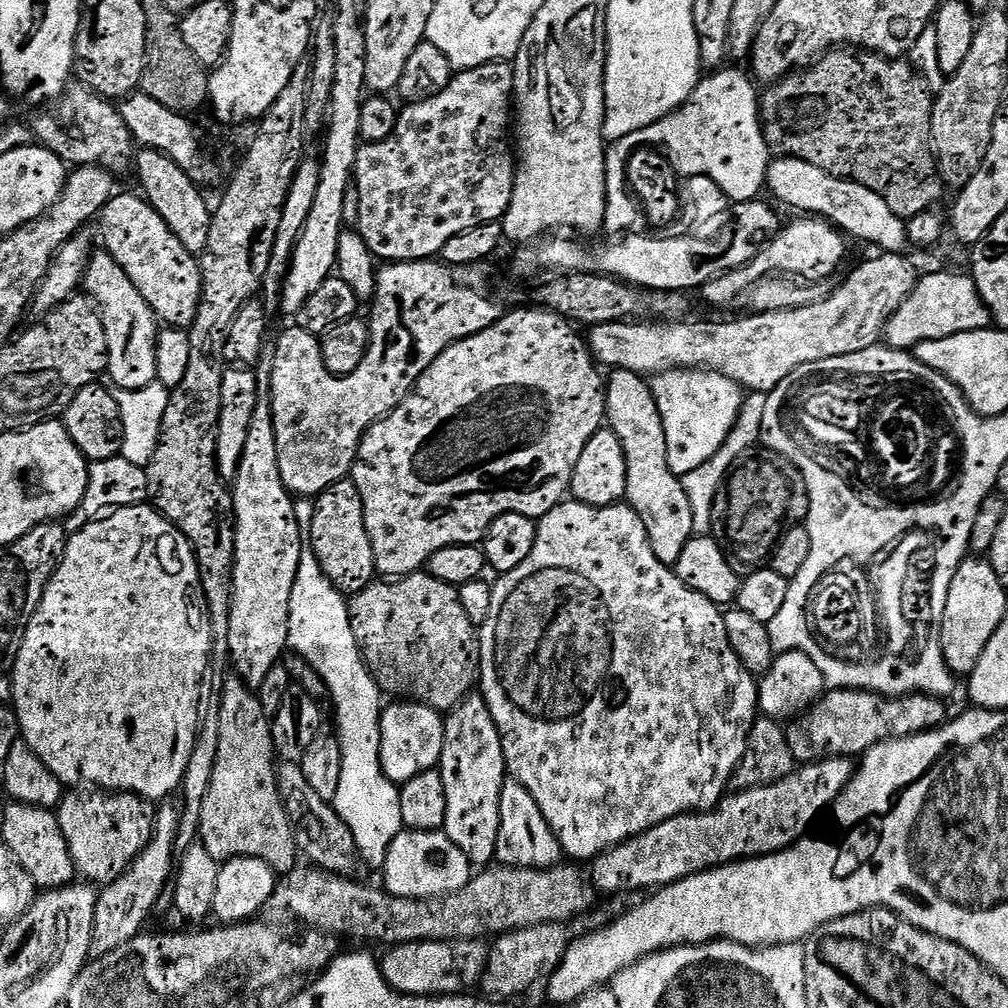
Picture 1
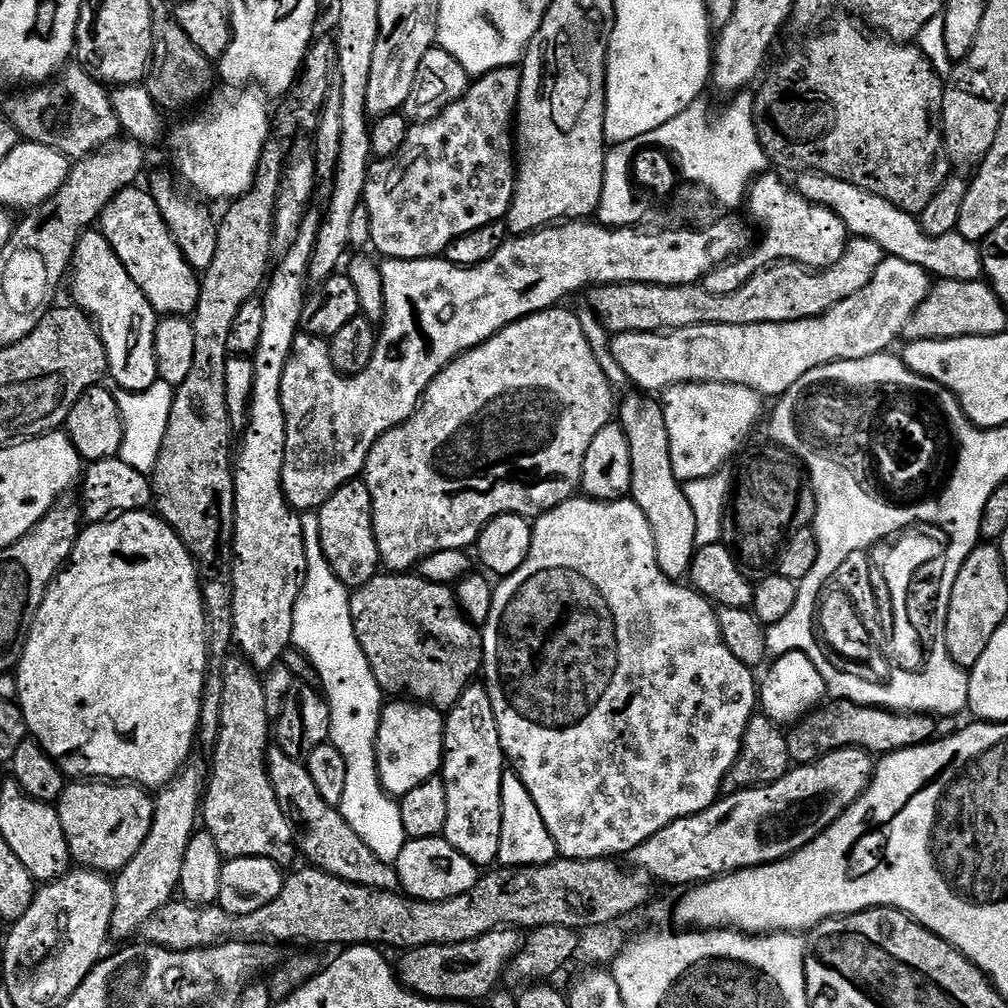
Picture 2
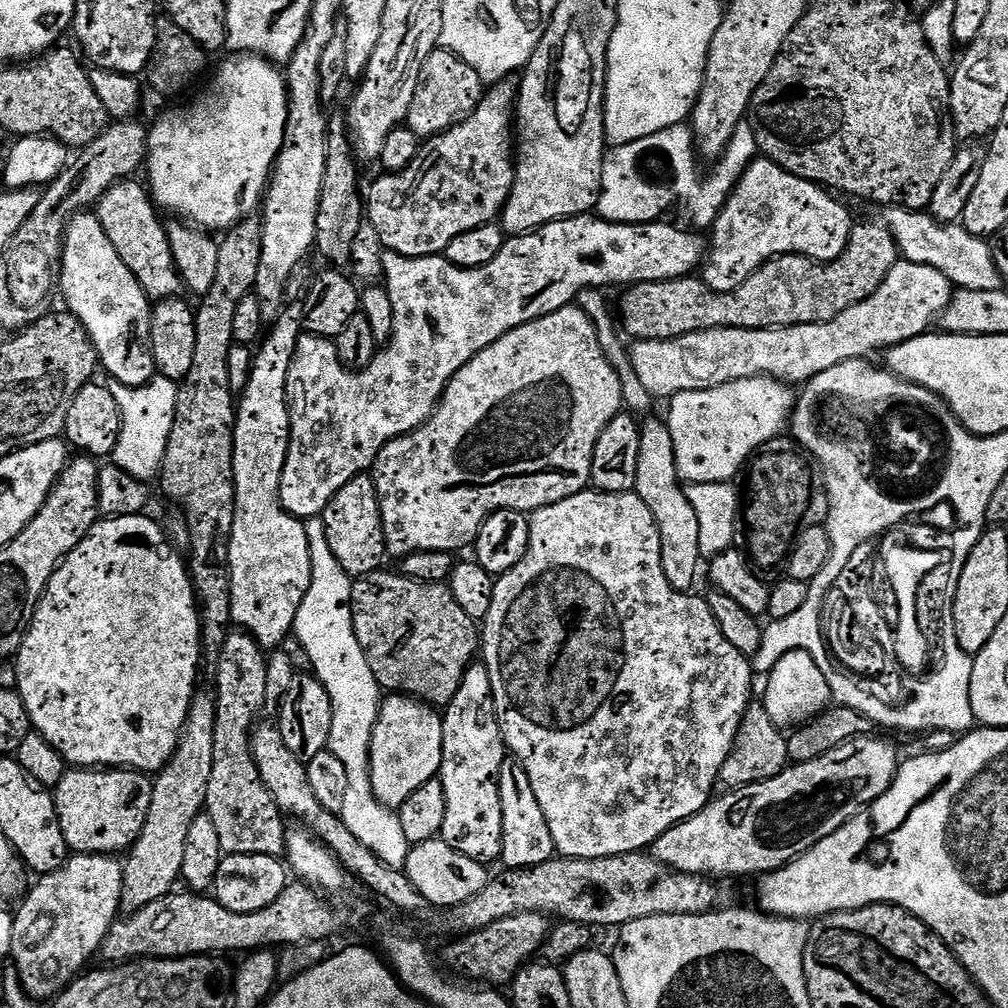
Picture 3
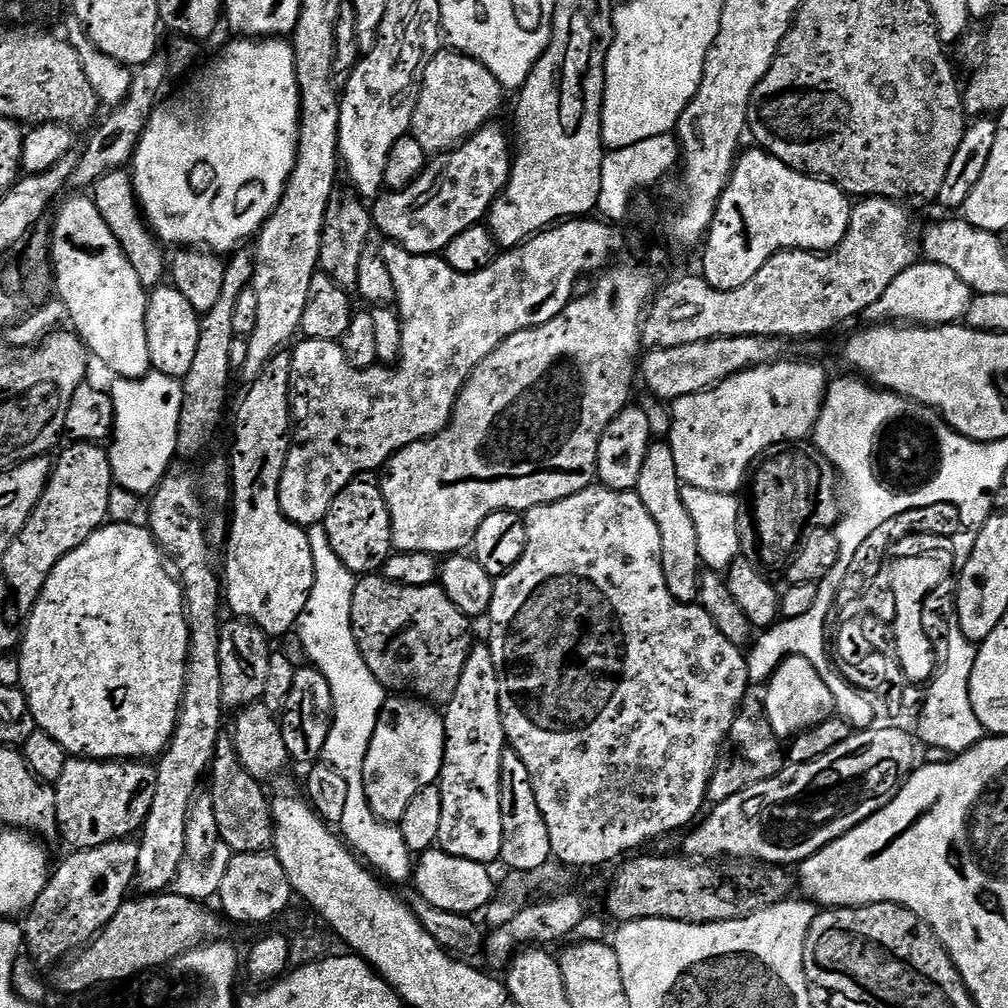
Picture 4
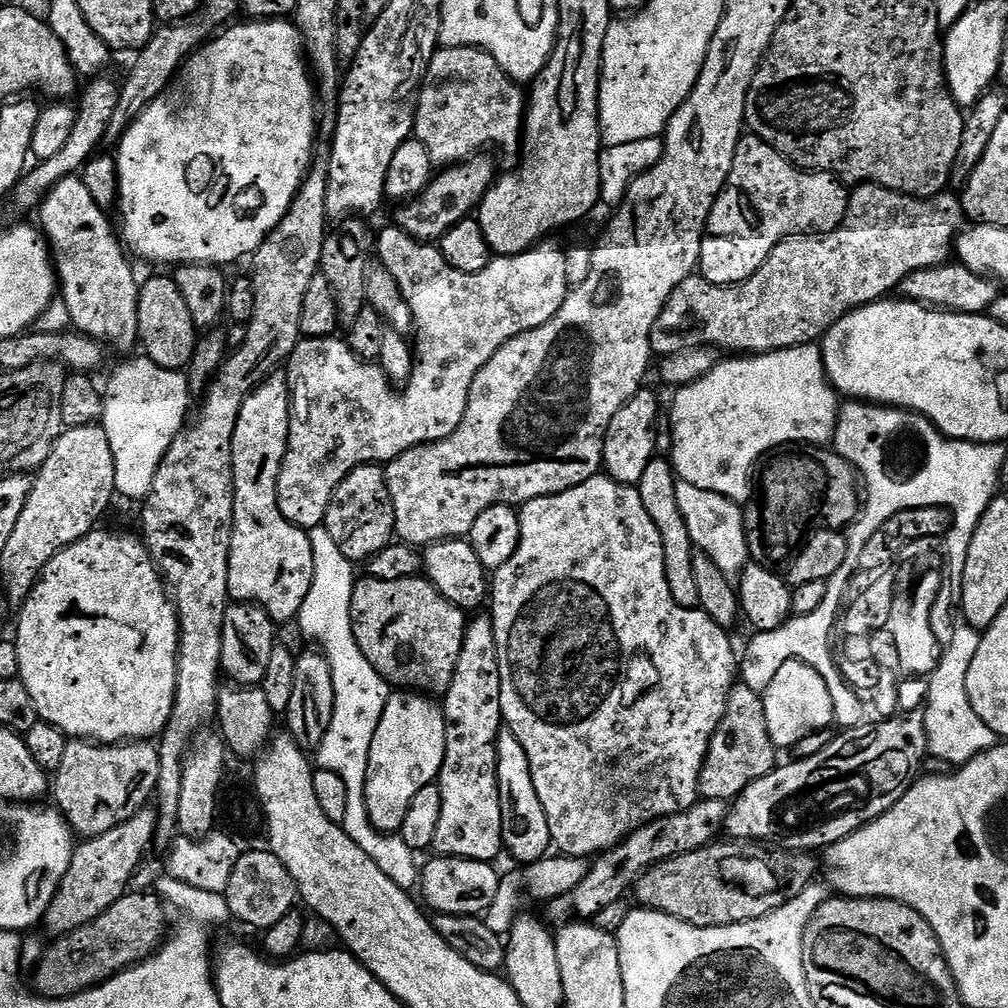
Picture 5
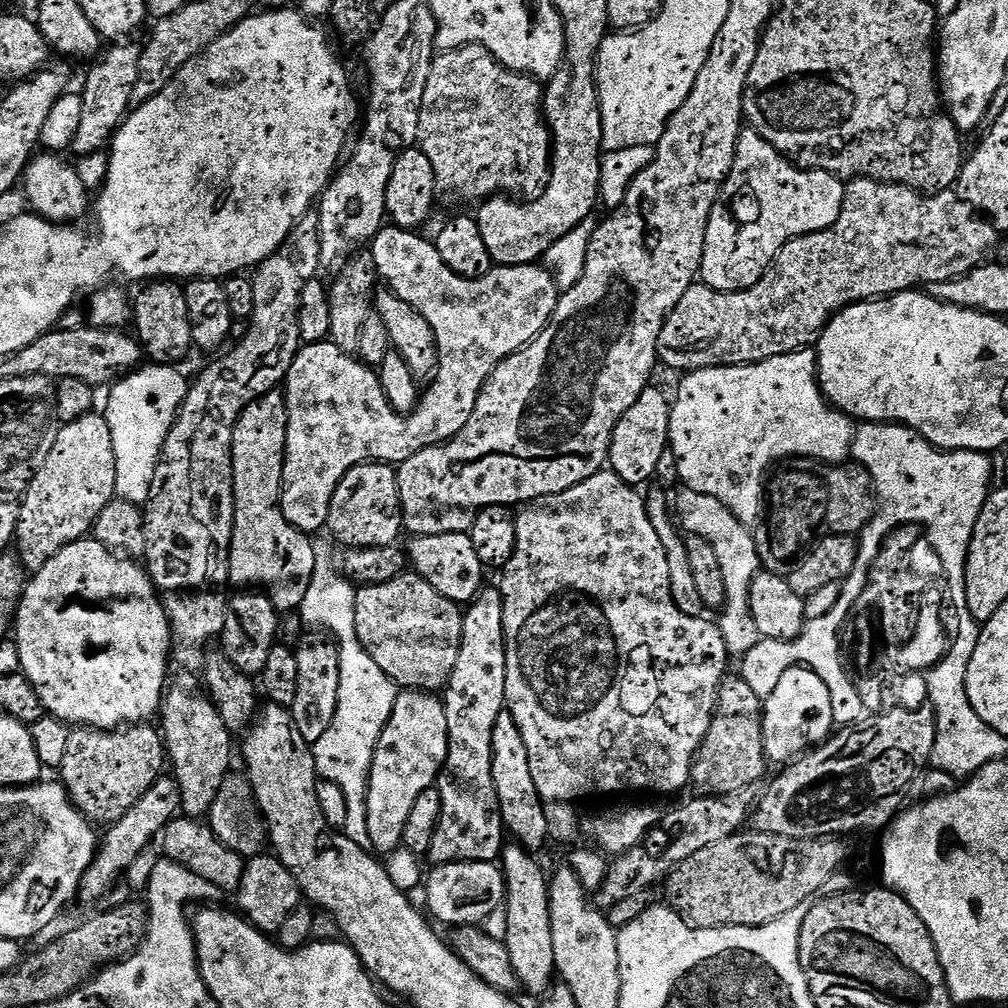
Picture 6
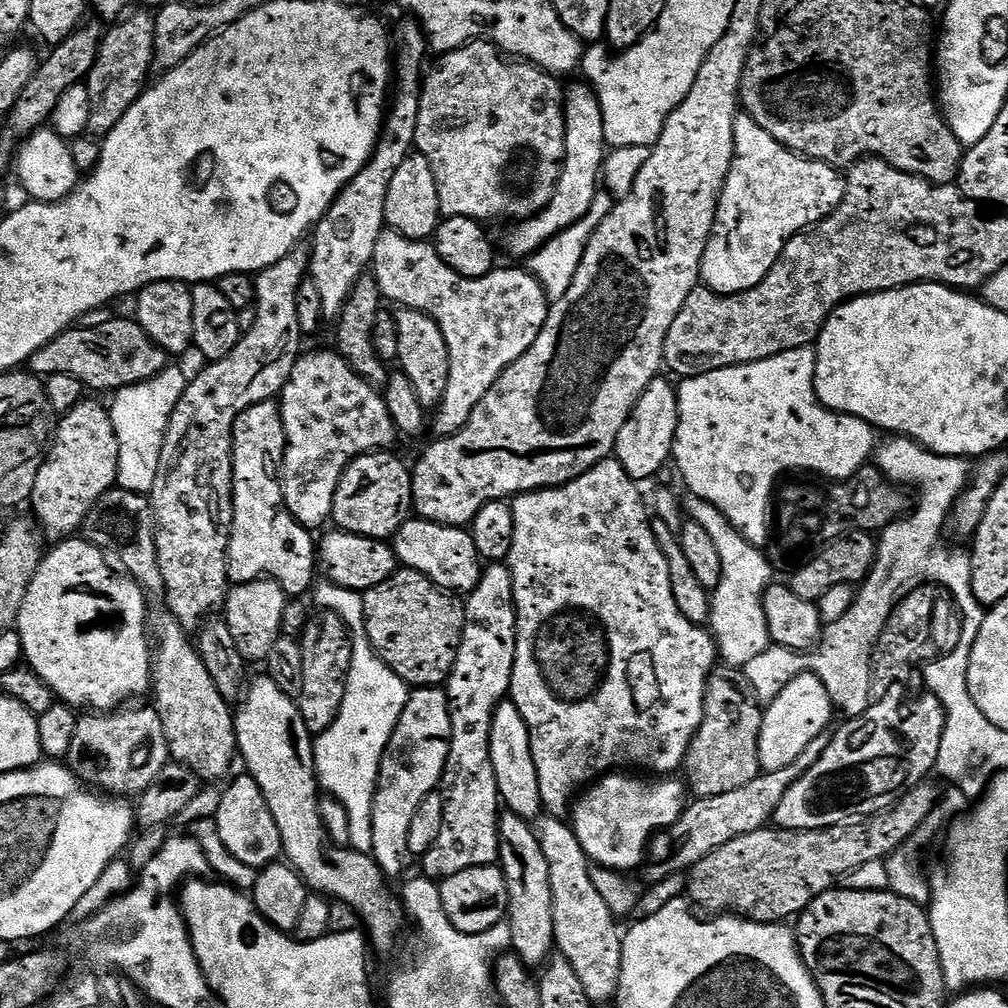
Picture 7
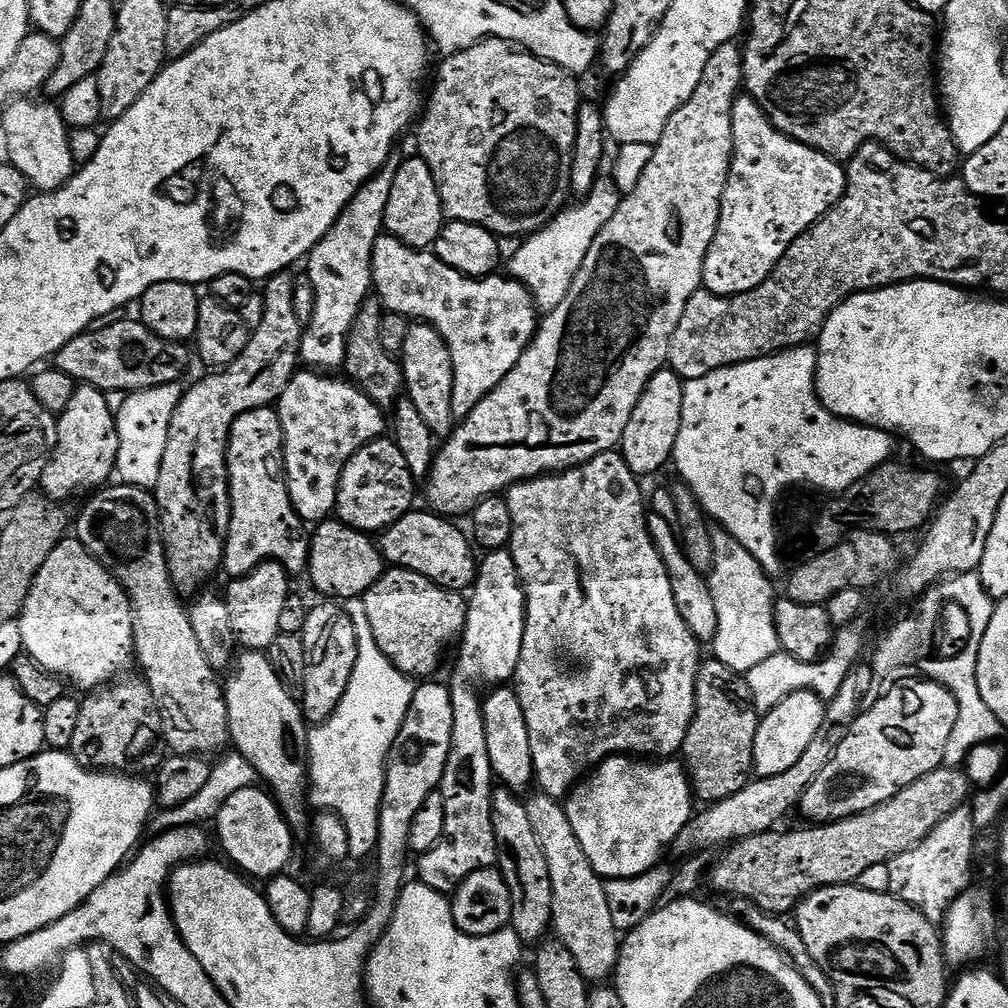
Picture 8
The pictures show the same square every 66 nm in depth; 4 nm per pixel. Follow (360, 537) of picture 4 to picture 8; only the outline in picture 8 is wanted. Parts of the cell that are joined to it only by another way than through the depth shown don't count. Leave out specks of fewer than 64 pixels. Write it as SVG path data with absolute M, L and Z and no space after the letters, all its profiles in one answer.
M395 439L375 440L346 462L336 495L335 519L357 528L359 532L383 533L385 528L413 511L412 499L416 496L416 488L417 481L413 480L406 466L406 458L402 458L402 450L398 450Z

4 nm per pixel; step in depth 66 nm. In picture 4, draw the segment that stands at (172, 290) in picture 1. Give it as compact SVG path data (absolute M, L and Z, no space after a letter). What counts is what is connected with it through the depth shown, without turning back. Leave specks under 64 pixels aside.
M117 170L107 172L94 185L94 199L98 210L106 218L106 226L110 226L110 234L118 238L126 258L130 258L130 266L138 273L138 278L144 287L151 290L161 283L166 276L166 252L161 241L156 239L148 221L144 219L143 211L136 199L136 188L132 184L131 175L127 171Z

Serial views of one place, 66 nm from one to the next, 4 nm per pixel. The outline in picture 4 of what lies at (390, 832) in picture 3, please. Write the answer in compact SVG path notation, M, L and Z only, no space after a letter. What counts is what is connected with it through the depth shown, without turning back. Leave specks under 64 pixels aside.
M323 523L311 525L307 533L310 550L314 554L314 586L300 615L298 631L311 667L318 669L326 682L330 682L332 725L323 759L334 766L342 778L346 778L346 814L342 814L338 828L343 839L361 857L366 856L376 867L388 872L392 881L409 881L414 870L413 853L403 841L397 825L385 823L375 816L368 805L366 786L363 785L363 763L385 704L386 690L378 678L370 674L370 666L366 666L352 633L352 599L357 577L346 570L346 566L342 566L342 558L334 554L334 546L330 546Z

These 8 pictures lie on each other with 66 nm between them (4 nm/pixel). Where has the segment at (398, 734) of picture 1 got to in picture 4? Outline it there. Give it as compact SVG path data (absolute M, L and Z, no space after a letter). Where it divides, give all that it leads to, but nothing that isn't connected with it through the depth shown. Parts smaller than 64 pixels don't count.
M413 696L385 699L363 763L367 802L379 820L393 824L400 822L414 795L439 779L444 750L443 715L433 705Z

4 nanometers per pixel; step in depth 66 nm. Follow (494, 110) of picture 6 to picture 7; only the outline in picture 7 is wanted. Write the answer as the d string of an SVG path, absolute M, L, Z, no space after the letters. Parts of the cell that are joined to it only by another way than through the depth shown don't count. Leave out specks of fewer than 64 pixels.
M483 38L474 40L470 44L464 44L461 48L456 48L453 52L443 53L439 57L440 65L433 70L432 73L427 73L426 79L422 84L422 91L420 93L420 113L418 114L418 122L416 123L416 143L414 145L415 151L421 156L425 156L432 164L434 170L434 178L438 182L438 202L440 203L441 213L445 217L461 216L462 218L470 218L471 220L479 220L481 222L489 222L488 220L500 220L503 216L516 216L517 221L527 220L529 216L537 216L541 210L547 206L549 202L554 198L554 192L560 181L560 175L562 174L562 166L564 165L564 151L566 150L566 138L564 137L564 98L566 95L565 89L560 89L560 84L555 75L551 72L545 72L544 69L536 67L535 64L529 64L527 62L517 62L515 59L509 58L495 43L489 42Z

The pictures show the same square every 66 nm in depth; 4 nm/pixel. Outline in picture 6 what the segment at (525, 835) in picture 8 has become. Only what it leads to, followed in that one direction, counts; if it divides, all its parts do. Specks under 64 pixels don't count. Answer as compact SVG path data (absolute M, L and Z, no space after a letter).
M505 843L502 853L502 871L504 874L504 890L506 893L506 936L503 940L506 950L510 950L510 960L514 962L515 973L520 979L521 989L530 995L540 998L553 987L558 973L554 962L554 934L552 933L552 907L548 901L549 877L544 868L535 860L533 853L521 844Z

